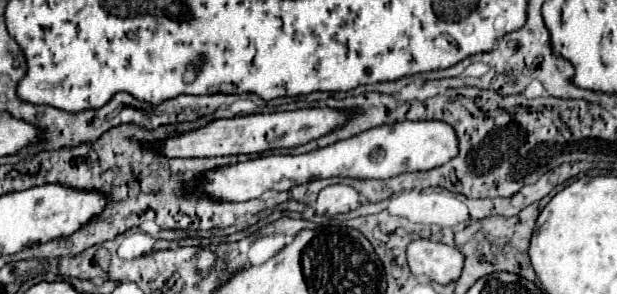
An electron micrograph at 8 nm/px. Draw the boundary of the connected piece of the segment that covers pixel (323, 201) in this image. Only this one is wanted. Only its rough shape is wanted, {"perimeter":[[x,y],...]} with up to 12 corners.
{"perimeter":[[328,185],[314,205],[318,215],[348,213],[360,205],[350,185]]}

